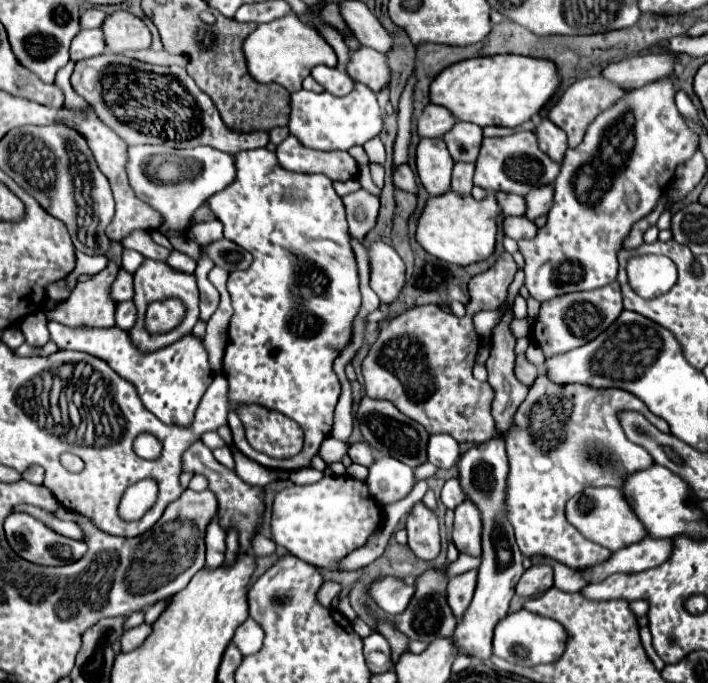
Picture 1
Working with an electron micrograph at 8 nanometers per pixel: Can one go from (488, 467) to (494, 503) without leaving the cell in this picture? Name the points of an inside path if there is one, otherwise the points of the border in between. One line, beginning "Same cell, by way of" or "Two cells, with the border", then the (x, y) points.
Same cell, by way of (486, 488)

